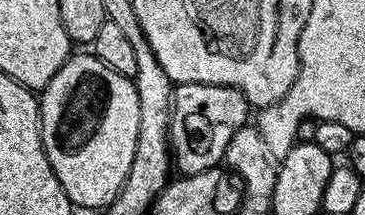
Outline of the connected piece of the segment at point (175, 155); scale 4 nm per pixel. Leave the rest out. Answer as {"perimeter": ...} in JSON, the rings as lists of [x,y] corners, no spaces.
{"perimeter":[[[179,83],[173,88],[170,100],[170,150],[172,163],[179,167],[182,175],[195,175],[207,171],[209,167],[217,167],[225,160],[228,141],[236,137],[241,127],[247,126],[249,115],[252,115],[250,102],[231,87],[224,85],[204,85],[203,83]]]}

